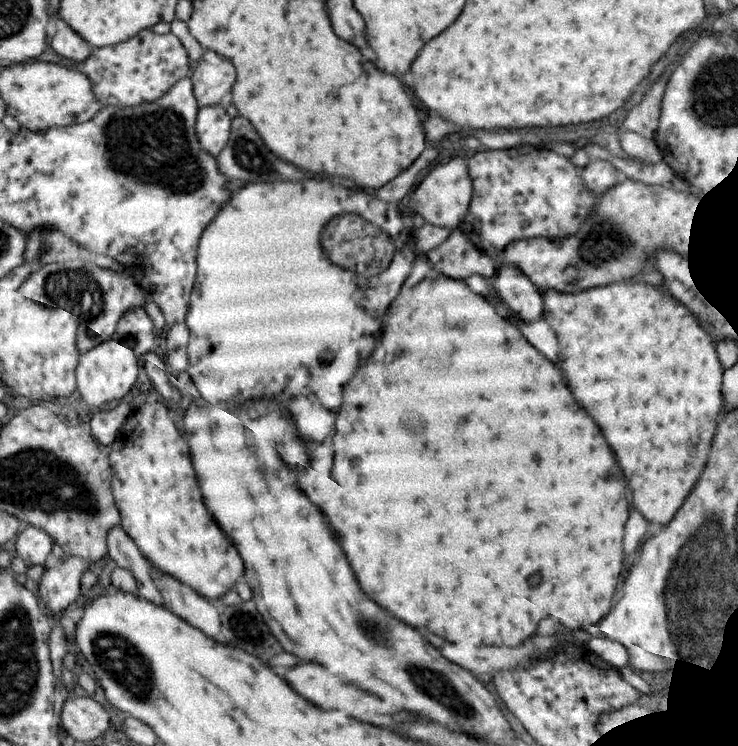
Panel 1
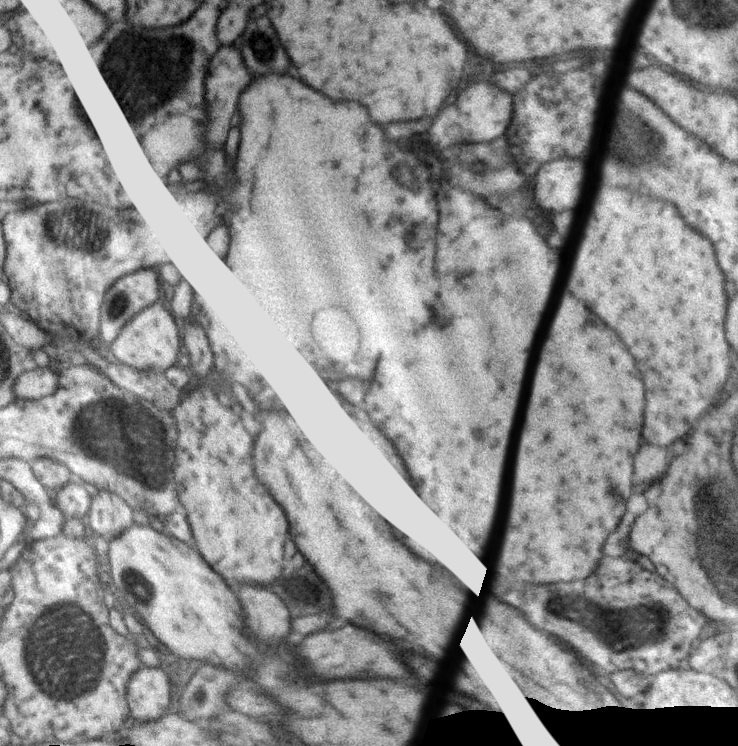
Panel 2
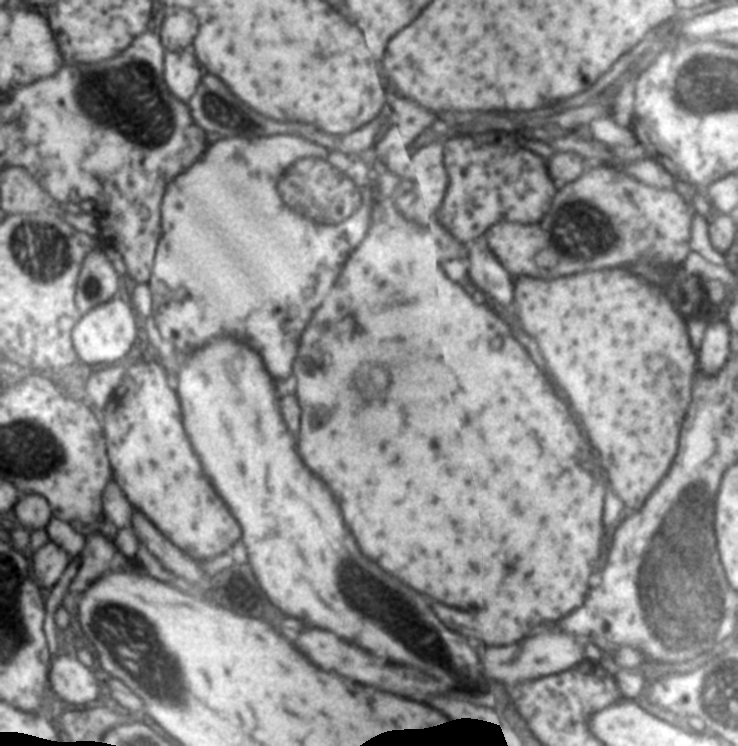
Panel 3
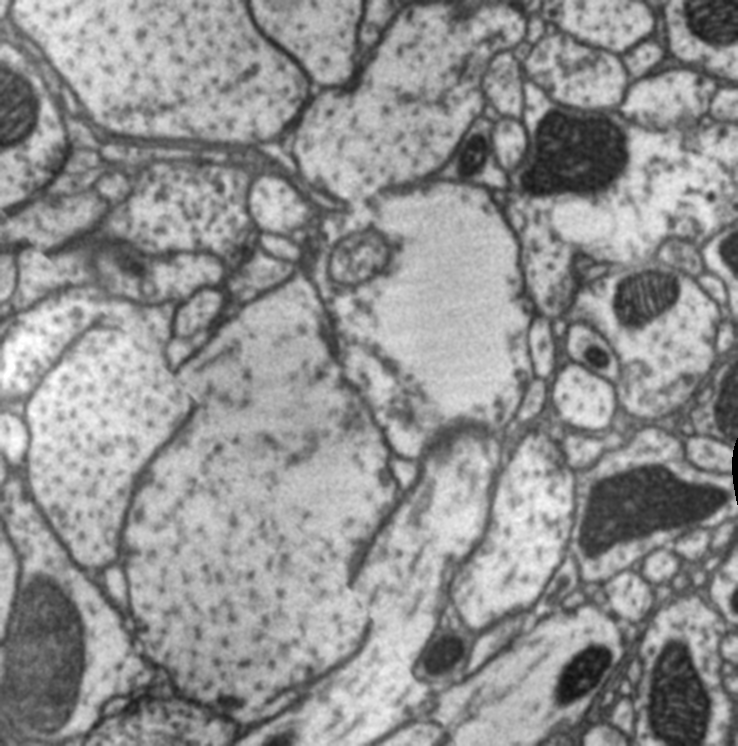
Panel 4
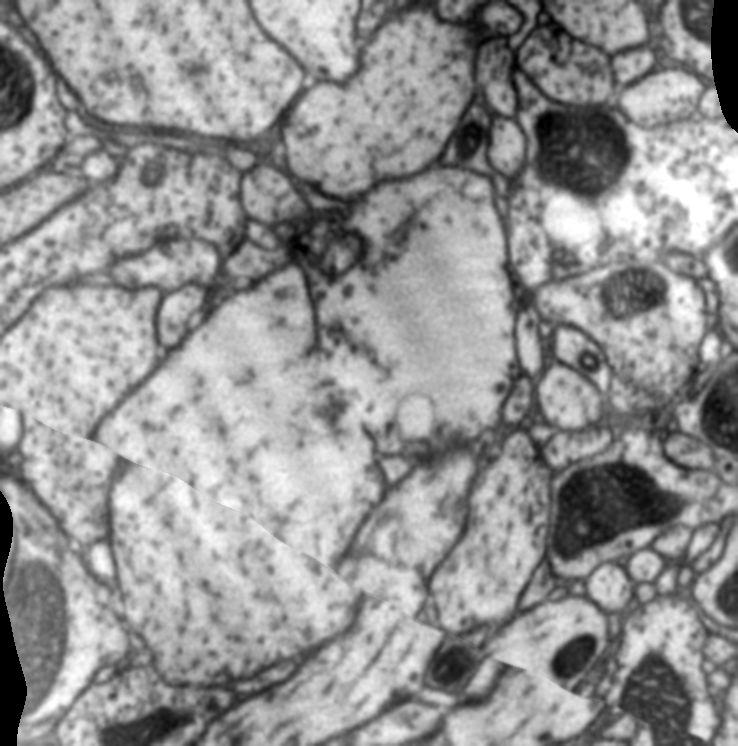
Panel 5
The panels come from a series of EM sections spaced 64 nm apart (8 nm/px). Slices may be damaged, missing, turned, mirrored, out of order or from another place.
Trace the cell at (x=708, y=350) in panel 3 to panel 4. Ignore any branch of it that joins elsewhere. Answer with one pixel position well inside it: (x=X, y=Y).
(x=10, y=433)

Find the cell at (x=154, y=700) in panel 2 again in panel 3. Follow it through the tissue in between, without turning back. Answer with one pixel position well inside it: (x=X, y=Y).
(x=74, y=684)

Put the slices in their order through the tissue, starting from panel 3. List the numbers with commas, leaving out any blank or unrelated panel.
3, 1, 4, 5, 2

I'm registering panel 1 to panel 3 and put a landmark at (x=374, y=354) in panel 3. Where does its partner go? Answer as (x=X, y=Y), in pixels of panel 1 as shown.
(x=411, y=403)

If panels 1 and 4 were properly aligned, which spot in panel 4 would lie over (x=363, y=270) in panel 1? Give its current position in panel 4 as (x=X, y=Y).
(x=354, y=280)

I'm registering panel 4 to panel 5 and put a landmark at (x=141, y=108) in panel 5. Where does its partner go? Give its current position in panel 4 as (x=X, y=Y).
(x=150, y=123)

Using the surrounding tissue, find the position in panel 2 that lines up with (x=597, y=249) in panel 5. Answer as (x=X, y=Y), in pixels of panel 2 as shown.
(x=115, y=187)

